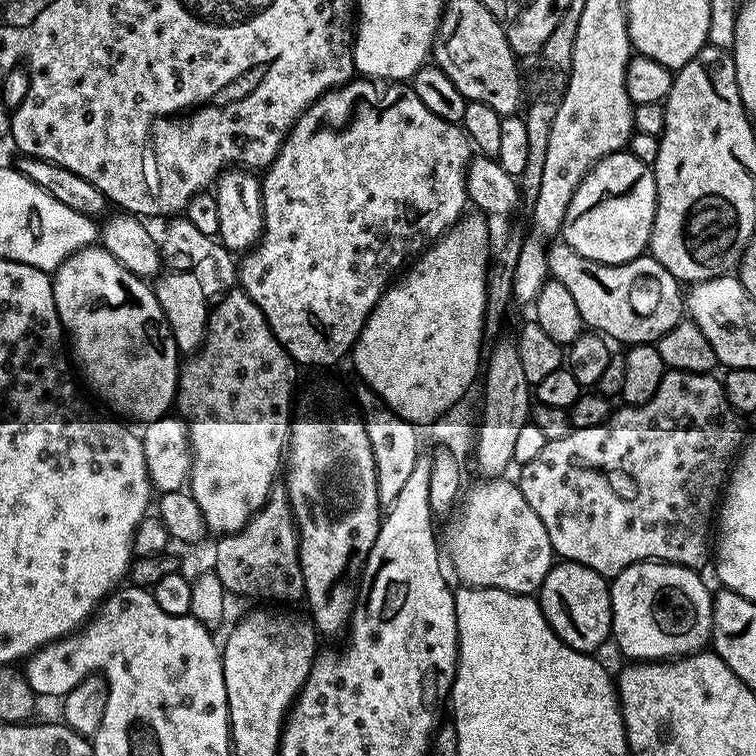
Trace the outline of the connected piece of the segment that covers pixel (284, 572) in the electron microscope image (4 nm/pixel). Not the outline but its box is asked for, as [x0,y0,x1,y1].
[216,487,305,600]

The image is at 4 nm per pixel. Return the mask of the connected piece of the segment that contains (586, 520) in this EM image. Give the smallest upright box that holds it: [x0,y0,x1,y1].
[518,371,745,578]

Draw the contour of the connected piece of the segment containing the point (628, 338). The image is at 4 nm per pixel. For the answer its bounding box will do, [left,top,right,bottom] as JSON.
[546,242,686,346]

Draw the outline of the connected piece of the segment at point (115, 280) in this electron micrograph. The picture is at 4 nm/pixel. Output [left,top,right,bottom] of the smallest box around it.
[52,246,182,422]

